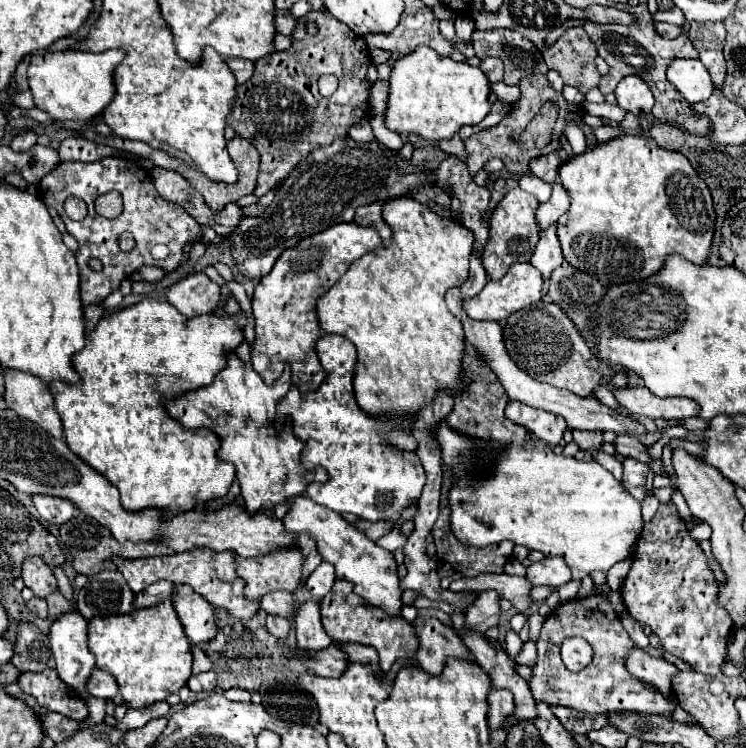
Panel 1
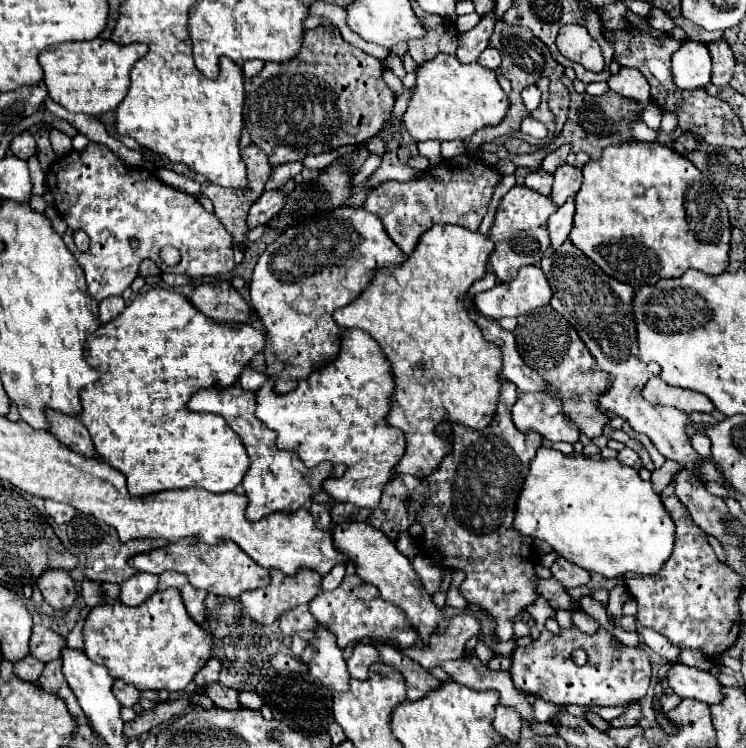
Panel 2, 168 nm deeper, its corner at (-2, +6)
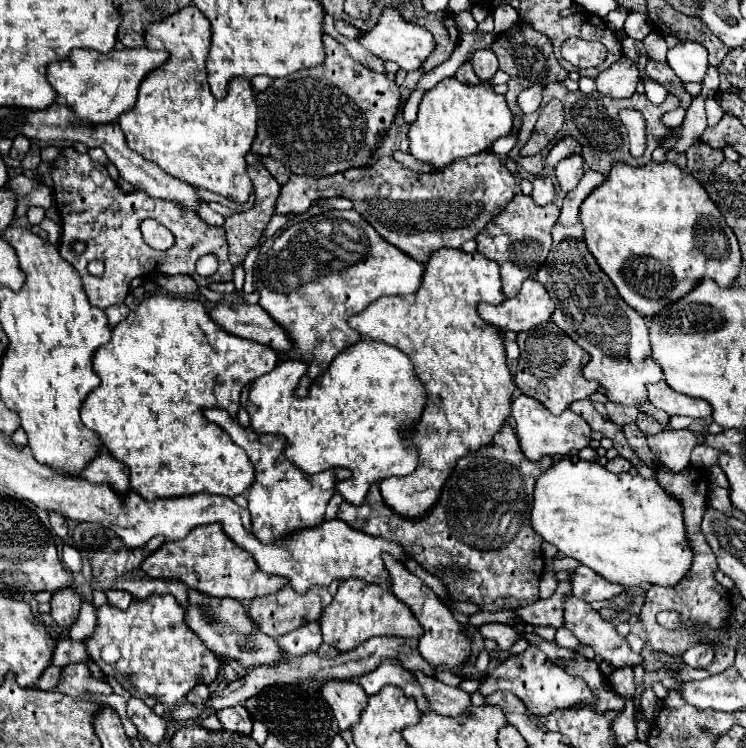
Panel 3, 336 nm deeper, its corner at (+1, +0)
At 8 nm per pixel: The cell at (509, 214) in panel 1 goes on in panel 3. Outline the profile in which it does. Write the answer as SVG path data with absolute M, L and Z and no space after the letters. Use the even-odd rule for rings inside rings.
M516 194L510 204L486 224L486 228L476 236L478 252L488 256L490 260L496 260L500 264L500 276L502 276L502 290L506 298L512 298L518 294L522 282L526 278L534 278L538 268L544 264L550 248L552 248L552 236L550 230L556 224L560 216L560 208L550 202L546 206L538 206L532 202L530 196Z

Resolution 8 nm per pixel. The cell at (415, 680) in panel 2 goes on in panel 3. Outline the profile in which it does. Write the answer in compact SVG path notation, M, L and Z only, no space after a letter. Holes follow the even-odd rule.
M412 672L412 676L424 688L424 696L426 696L432 712L442 714L442 716L460 716L460 714L468 712L470 696L464 690L446 686L446 684L438 682L436 678L426 676L422 672Z

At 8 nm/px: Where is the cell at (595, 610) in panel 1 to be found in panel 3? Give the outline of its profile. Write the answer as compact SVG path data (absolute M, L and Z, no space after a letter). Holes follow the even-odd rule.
M530 646L522 654L510 656L508 660L504 660L498 666L498 670L492 670L490 676L484 678L484 682L480 686L480 694L486 696L496 690L510 690L536 716L546 716L560 708L576 708L576 704L594 704L596 702L596 694L592 694L592 690L588 688L588 684L584 684L584 680L578 680L576 676L570 676L564 670L560 670L536 646Z

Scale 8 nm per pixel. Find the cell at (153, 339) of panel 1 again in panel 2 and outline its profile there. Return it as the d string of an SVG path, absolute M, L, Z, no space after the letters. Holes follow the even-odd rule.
M155 288L155 290L149 290L143 296L137 296L113 322L103 324L95 334L91 334L87 338L83 354L85 354L87 362L91 366L95 366L95 370L99 370L99 380L93 382L91 386L87 386L87 390L83 390L83 394L81 394L83 412L81 412L79 420L89 430L91 438L93 438L93 444L97 448L97 454L107 464L111 464L115 470L119 470L119 472L123 472L127 476L127 486L129 486L131 496L147 496L147 494L155 494L155 492L161 492L161 490L189 488L189 486L205 488L209 492L219 494L219 492L231 492L237 484L241 484L241 480L247 474L249 464L251 464L251 460L247 456L247 450L245 450L241 438L227 426L227 422L223 422L223 418L219 418L219 414L211 414L211 412L191 412L187 408L187 402L201 388L211 388L211 386L215 386L215 388L229 388L229 386L237 384L243 368L253 360L253 356L261 354L263 348L265 348L265 336L263 336L263 332L255 330L251 324L239 324L239 328L235 328L233 324L215 322L209 316L205 316L203 312L199 312L185 296L181 296L177 292L163 290L163 288Z

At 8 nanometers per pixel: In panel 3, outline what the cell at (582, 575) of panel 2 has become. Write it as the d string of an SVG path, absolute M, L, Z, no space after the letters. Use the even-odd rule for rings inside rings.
M578 566L576 570L570 570L568 582L572 586L572 594L584 602L608 600L608 598L624 592L624 586L604 580L602 576L598 576L596 572L592 572L586 566Z

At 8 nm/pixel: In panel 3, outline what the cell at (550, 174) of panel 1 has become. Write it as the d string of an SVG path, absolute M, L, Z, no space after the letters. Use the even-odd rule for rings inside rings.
M566 136L566 138L562 138L560 142L556 142L554 148L550 150L550 154L548 154L548 158L546 158L546 168L554 168L560 160L564 160L564 158L568 158L568 156L574 156L574 154L580 154L580 152L582 152L580 144L578 144L574 138Z

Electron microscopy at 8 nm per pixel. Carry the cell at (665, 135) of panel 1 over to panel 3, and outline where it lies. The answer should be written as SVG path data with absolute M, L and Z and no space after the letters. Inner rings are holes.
M692 144L686 152L686 168L690 172L704 172L704 170L712 170L714 166L718 166L724 160L724 152L722 150L714 150L706 144Z

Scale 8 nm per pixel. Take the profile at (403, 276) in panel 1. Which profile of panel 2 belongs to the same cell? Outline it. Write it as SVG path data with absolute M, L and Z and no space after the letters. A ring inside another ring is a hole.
M433 226L427 230L427 234L423 234L415 254L411 254L403 266L377 270L375 280L365 294L333 314L341 328L361 328L371 334L393 364L395 396L393 408L387 414L387 422L399 428L407 440L407 452L393 468L395 476L429 476L439 468L441 460L453 452L451 440L445 440L435 432L441 422L447 422L449 426L461 424L483 430L495 416L503 382L501 350L497 344L483 338L479 326L469 318L463 304L463 294L467 294L475 280L487 274L487 262L491 254L493 242L479 232L469 232L461 226Z

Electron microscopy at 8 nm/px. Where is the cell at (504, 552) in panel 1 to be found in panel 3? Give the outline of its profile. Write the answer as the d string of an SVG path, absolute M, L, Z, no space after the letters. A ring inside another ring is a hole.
M508 422L500 428L494 440L474 452L468 452L456 462L456 468L448 476L442 492L434 504L422 518L408 520L396 514L380 496L378 484L372 484L364 506L352 508L352 504L342 502L338 510L338 518L342 518L348 526L372 534L376 538L392 540L402 546L404 554L418 564L422 564L430 574L440 578L440 582L448 588L452 600L464 600L476 604L482 612L498 612L504 608L522 608L538 600L538 582L544 574L544 556L542 556L542 538L534 534L530 528L530 504L536 478L552 466L552 458L544 456L540 462L528 460L518 444L518 438ZM464 566L468 568L468 576L458 578L452 568Z

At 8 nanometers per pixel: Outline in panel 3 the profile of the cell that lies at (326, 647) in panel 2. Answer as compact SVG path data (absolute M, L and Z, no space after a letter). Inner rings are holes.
M328 680L320 692L330 704L340 730L352 728L368 704L366 692L352 680Z

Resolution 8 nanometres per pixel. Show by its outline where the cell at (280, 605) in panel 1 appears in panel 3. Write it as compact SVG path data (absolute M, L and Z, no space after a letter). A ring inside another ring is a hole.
M318 622L304 624L304 628L298 628L296 632L288 632L284 636L278 636L278 644L280 644L282 652L294 654L294 656L314 652L322 644L320 626L318 626Z

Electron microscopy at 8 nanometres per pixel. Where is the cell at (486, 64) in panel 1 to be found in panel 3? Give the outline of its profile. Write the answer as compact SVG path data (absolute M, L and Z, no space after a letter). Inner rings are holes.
M490 48L474 52L472 64L474 64L474 72L478 74L478 78L482 82L488 82L494 76L494 72L498 70L498 60L496 60L496 56L494 56L494 52Z

